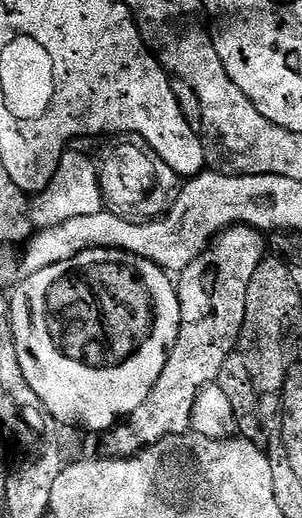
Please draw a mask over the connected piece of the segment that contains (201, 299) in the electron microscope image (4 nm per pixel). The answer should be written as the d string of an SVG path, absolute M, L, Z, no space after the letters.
M229 226L208 243L194 264L179 271L176 295L180 301L180 335L168 352L162 376L158 376L150 396L134 408L123 424L103 435L108 449L105 451L111 457L129 458L166 436L191 431L198 392L213 385L222 364L226 364L226 356L237 353L246 320L246 292L266 257L264 238L253 226Z

